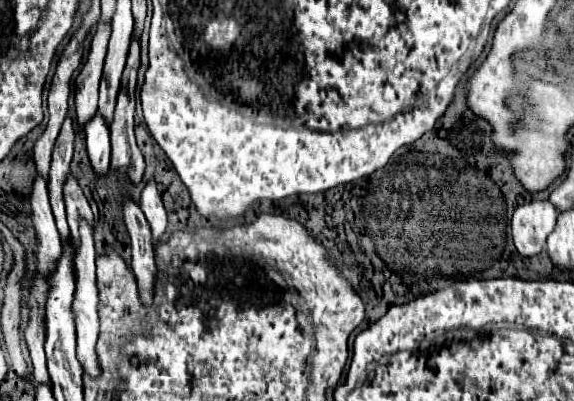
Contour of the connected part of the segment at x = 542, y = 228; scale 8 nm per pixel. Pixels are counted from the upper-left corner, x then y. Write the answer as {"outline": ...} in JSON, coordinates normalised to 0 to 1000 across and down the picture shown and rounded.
{"outline":[[[925,499],[908,509],[890,549],[894,603],[908,638],[925,643],[949,618],[953,589],[963,579],[970,524],[953,499]]]}

